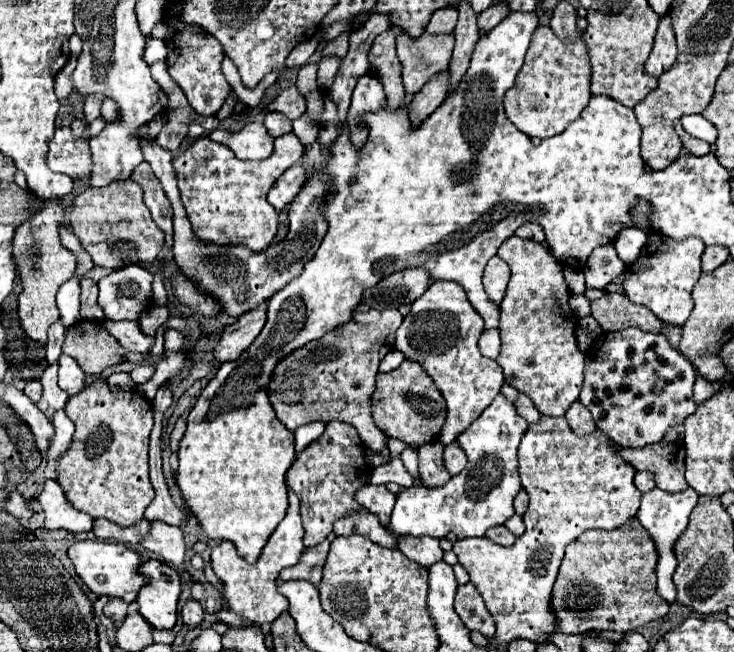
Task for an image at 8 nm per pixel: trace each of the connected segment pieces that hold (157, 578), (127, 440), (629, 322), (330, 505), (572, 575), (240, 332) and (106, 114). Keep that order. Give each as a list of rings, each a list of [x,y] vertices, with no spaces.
[[[145,561],[141,573],[149,579],[137,595],[139,613],[155,629],[173,629],[177,621],[177,601],[181,595],[179,573],[163,561]]]
[[[103,379],[85,387],[81,393],[69,397],[65,405],[67,417],[75,423],[75,435],[71,449],[59,459],[59,485],[65,489],[67,499],[75,509],[89,513],[93,519],[105,517],[123,527],[143,519],[145,509],[155,497],[149,481],[149,435],[153,429],[153,407],[137,391],[113,393]]]
[[[607,293],[591,303],[591,315],[601,323],[603,331],[621,331],[627,327],[639,327],[643,331],[659,333],[663,321],[659,321],[647,307],[631,303],[623,293]]]
[[[329,421],[323,435],[297,455],[295,463],[287,471],[287,485],[301,499],[305,547],[325,541],[337,519],[349,515],[351,511],[363,509],[363,505],[355,501],[355,493],[359,487],[369,483],[368,472],[369,465],[363,457],[363,443],[359,441],[355,427],[343,421]]]
[[[633,517],[625,525],[613,531],[603,529],[589,529],[579,537],[579,541],[571,541],[569,549],[565,551],[565,559],[561,563],[555,587],[553,587],[553,613],[559,621],[561,633],[583,633],[583,631],[635,631],[653,619],[661,619],[669,603],[663,601],[655,591],[655,565],[657,565],[657,549],[639,521]]]
[[[267,301],[263,305],[257,305],[251,309],[251,313],[245,313],[239,317],[233,325],[225,327],[217,347],[215,347],[215,359],[217,361],[235,361],[261,333],[267,319]]]
[[[105,99],[101,105],[101,117],[107,121],[117,121],[119,119],[119,109],[113,99]]]

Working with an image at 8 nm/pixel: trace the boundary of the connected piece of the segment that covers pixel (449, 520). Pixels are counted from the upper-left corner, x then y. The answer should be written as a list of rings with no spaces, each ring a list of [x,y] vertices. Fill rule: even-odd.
[[[501,395],[469,425],[457,441],[463,441],[467,453],[467,467],[451,477],[441,487],[413,485],[397,495],[397,503],[391,515],[391,527],[397,535],[431,535],[447,537],[455,531],[459,539],[483,537],[493,525],[503,525],[515,515],[513,499],[521,491],[517,471],[517,447],[527,431],[529,423],[515,411],[515,407]]]

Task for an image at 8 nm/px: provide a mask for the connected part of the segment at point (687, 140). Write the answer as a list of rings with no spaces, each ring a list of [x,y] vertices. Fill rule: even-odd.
[[[676,120],[673,127],[675,127],[675,131],[679,133],[679,137],[681,137],[681,141],[683,141],[683,147],[687,147],[689,151],[693,151],[693,155],[703,155],[703,153],[709,151],[709,143],[705,143],[705,141],[701,141],[701,139],[689,137],[689,135],[683,131],[680,120]]]

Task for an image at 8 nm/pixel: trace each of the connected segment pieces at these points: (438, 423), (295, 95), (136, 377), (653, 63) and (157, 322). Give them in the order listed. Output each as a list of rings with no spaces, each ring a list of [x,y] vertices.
[[[405,359],[399,369],[391,373],[379,373],[371,401],[373,401],[373,421],[383,433],[415,447],[439,439],[441,427],[447,417],[445,399],[441,397],[433,381],[427,377],[427,373],[419,367],[419,363]]]
[[[293,85],[293,87],[287,87],[279,93],[279,97],[269,103],[269,111],[279,111],[283,113],[285,117],[291,117],[291,119],[297,119],[305,113],[305,97],[299,93],[299,89]]]
[[[143,363],[143,365],[133,367],[133,369],[131,369],[131,373],[129,373],[129,377],[131,377],[137,385],[141,385],[141,383],[149,381],[153,373],[155,373],[155,367],[153,367],[153,365],[149,365],[149,363]]]
[[[669,15],[661,17],[659,23],[659,31],[655,37],[655,45],[653,51],[645,63],[645,73],[659,77],[663,75],[667,69],[673,67],[677,59],[677,45],[675,45],[675,35],[673,35],[673,27],[671,27],[671,19]]]
[[[149,307],[139,315],[137,323],[139,323],[139,329],[145,335],[155,337],[157,329],[167,321],[167,317],[169,317],[169,309],[167,307]]]

